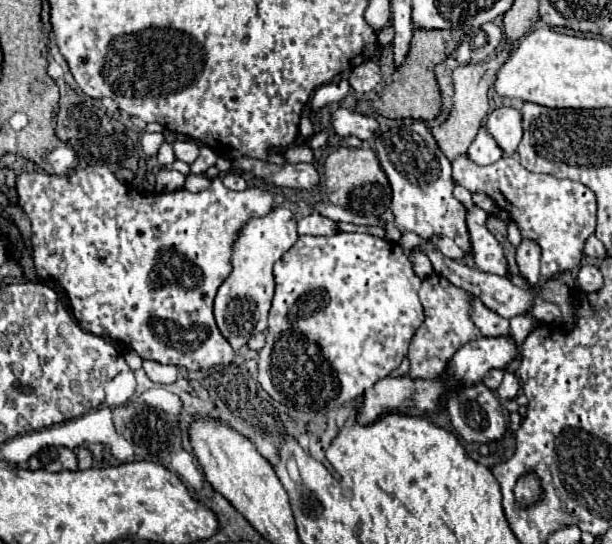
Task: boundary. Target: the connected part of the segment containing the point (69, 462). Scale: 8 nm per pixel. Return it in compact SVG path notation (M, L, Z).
M56 447L58 451L58 459L62 463L62 469L70 469L70 471L76 471L78 469L78 459L76 459L76 453L68 447Z

